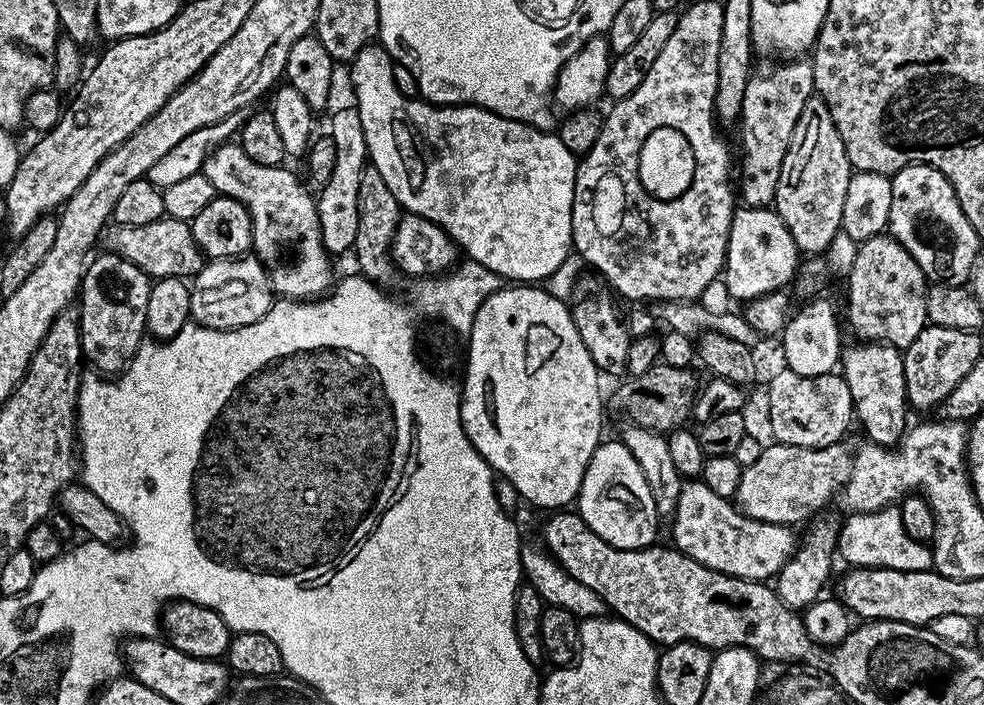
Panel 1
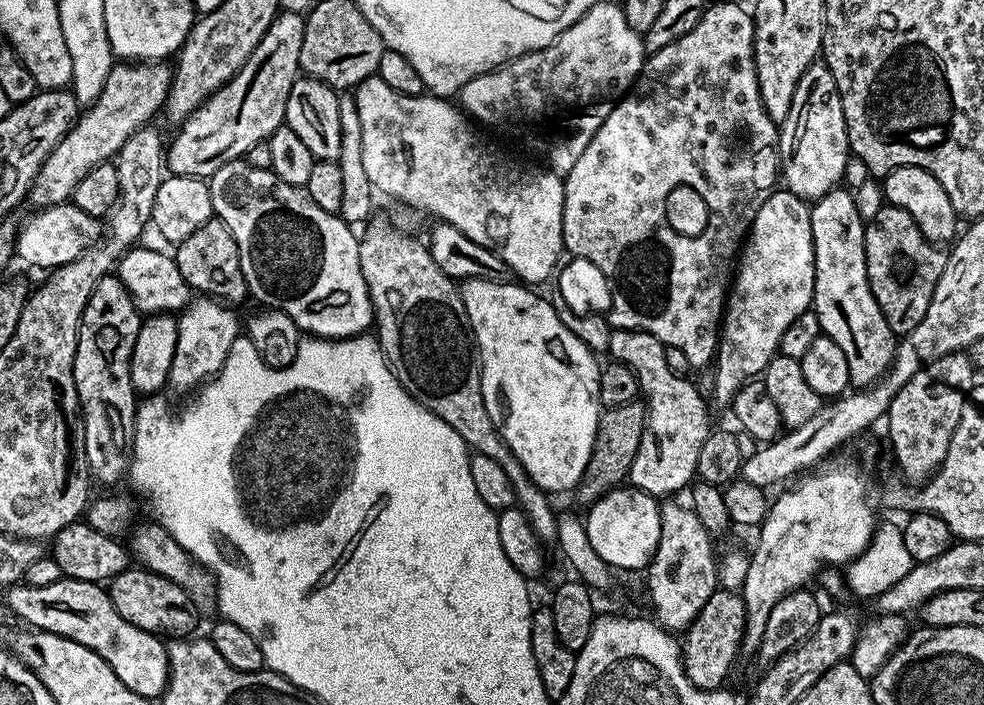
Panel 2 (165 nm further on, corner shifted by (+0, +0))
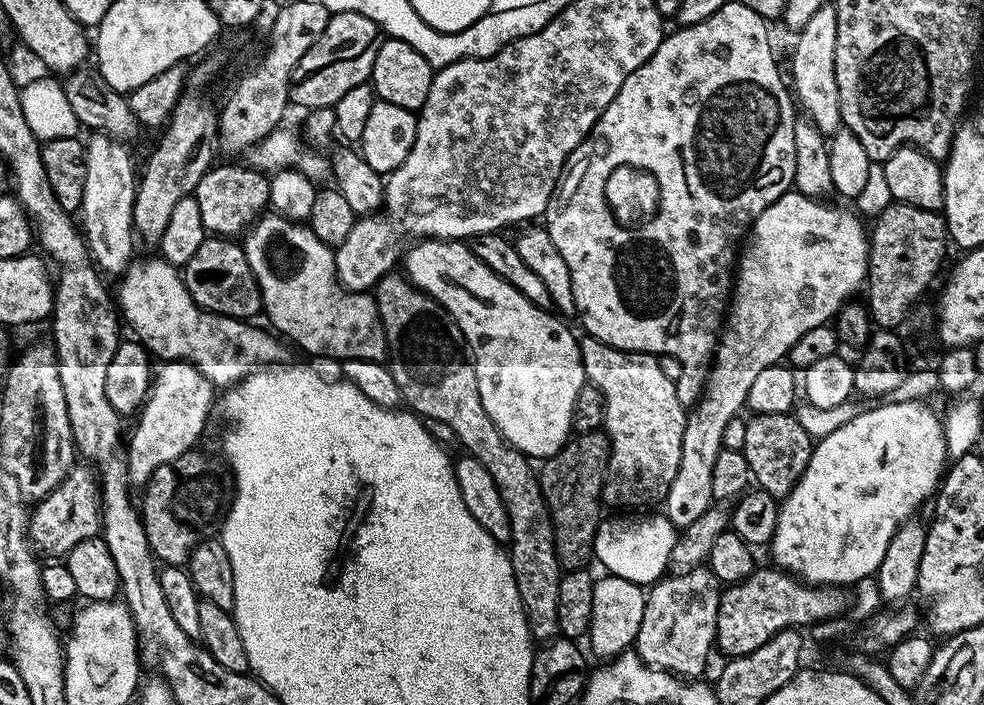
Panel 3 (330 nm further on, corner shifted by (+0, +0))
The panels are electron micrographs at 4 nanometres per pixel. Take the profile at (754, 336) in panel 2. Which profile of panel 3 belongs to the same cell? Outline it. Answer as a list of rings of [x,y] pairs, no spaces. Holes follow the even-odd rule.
[[[789,190],[784,193],[782,198],[778,198],[770,206],[766,206],[766,210],[762,210],[760,217],[758,217],[751,226],[746,237],[746,243],[739,253],[738,263],[734,269],[734,287],[730,293],[730,307],[727,309],[726,319],[718,337],[718,343],[716,345],[714,359],[710,365],[708,378],[704,382],[704,393],[700,396],[699,404],[687,413],[684,422],[682,458],[678,466],[678,474],[674,478],[674,482],[670,482],[668,495],[665,496],[662,501],[662,508],[665,508],[663,511],[666,513],[667,523],[671,525],[671,527],[673,524],[676,530],[688,528],[690,522],[695,522],[698,518],[702,518],[702,514],[706,514],[708,507],[713,504],[712,491],[710,490],[710,477],[714,475],[714,461],[717,460],[720,449],[724,447],[726,425],[728,425],[735,416],[739,416],[745,411],[748,395],[750,394],[750,386],[758,379],[758,374],[762,374],[762,370],[766,370],[766,366],[774,366],[775,364],[781,363],[794,346],[794,342],[798,342],[798,338],[802,338],[802,334],[806,334],[806,330],[814,330],[814,326],[822,326],[823,324],[829,323],[829,321],[839,313],[840,309],[855,297],[852,295],[854,295],[859,288],[861,291],[861,289],[865,287],[868,279],[868,246],[870,243],[870,236],[866,231],[865,221],[861,219],[855,211],[851,210],[851,212],[847,212],[844,208],[835,208],[834,205],[828,203],[832,202],[821,202],[819,199],[811,196],[803,196],[801,192]]]

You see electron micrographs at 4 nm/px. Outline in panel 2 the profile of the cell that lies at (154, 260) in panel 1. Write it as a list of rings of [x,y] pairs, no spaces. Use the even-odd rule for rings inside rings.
[[[71,202],[51,204],[48,208],[33,211],[33,216],[25,224],[19,225],[16,233],[15,255],[36,268],[55,270],[66,262],[74,262],[86,250],[100,243],[102,224],[97,217],[78,210]]]

